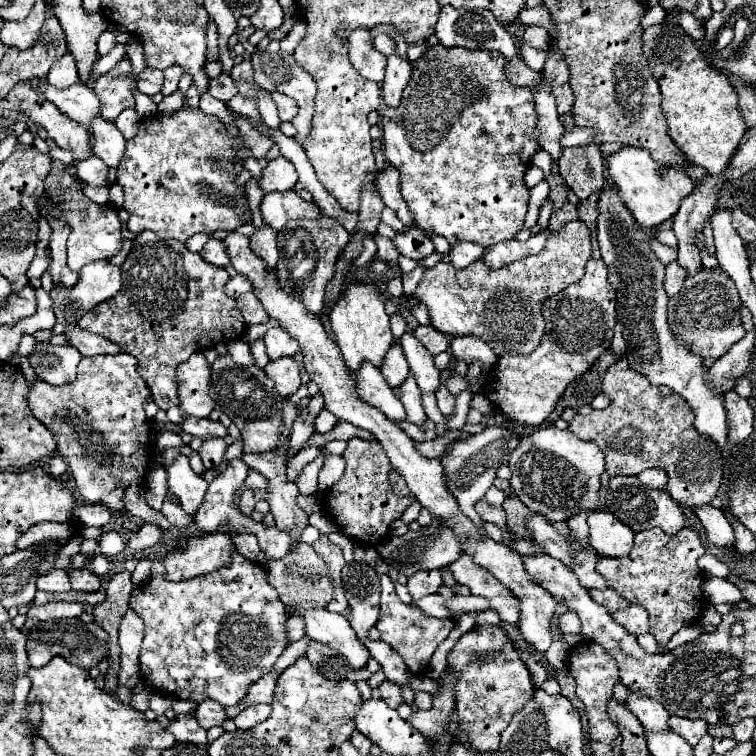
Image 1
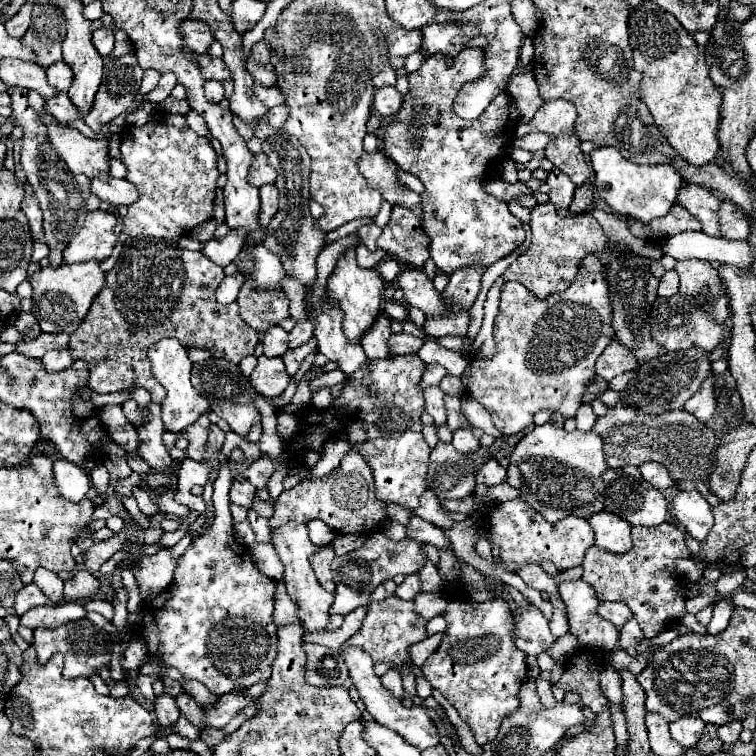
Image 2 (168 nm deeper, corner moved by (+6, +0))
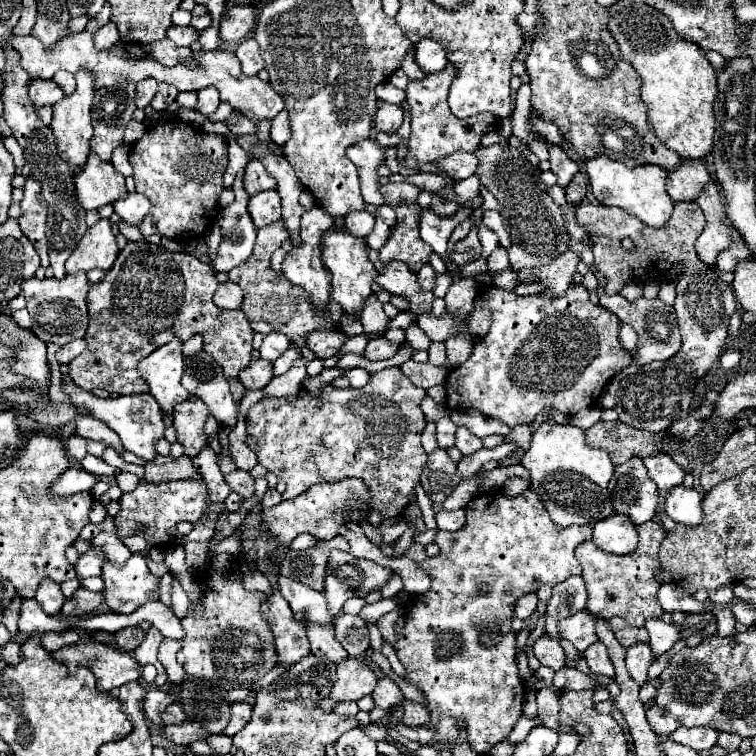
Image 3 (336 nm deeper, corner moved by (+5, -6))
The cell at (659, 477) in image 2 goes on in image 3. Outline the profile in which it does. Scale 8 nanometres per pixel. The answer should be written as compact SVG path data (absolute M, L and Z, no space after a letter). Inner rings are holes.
M654 455L646 457L644 465L648 469L648 477L656 483L660 491L670 491L670 487L676 487L684 481L684 469L672 461L670 455Z

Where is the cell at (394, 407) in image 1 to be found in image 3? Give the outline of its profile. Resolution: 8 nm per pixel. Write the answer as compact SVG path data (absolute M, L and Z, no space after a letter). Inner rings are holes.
M314 205L312 209L308 209L308 211L302 215L300 245L294 247L294 249L284 257L284 263L282 263L284 275L286 275L292 283L304 287L304 289L310 293L310 297L312 297L312 307L314 307L316 311L324 311L324 307L326 307L326 303L328 303L328 299L330 299L330 275L328 275L326 265L324 265L324 261L322 261L322 247L320 247L320 243L322 243L322 233L324 233L326 229L330 229L332 225L334 225L334 219L332 219L322 207L316 207L316 205Z

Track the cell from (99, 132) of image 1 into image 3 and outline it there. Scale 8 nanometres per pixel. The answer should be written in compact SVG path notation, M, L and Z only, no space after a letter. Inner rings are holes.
M40 77L30 79L28 93L30 93L30 99L36 107L54 105L56 101L60 101L64 97L62 89L56 85L54 79L40 79Z

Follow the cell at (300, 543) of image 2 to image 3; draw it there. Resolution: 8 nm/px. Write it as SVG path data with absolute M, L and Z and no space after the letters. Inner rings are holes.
M310 623L306 627L308 631L308 639L310 639L310 653L316 655L316 657L322 657L334 665L346 661L348 653L346 649L336 641L334 637L334 629L328 629L328 627L322 627L322 625L314 625Z

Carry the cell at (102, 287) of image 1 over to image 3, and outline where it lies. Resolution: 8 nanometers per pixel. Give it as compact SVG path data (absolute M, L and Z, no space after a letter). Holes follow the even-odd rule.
M78 271L74 275L66 275L64 279L26 279L22 281L22 295L26 297L26 309L32 317L32 331L38 335L44 343L56 343L66 345L74 339L80 339L86 335L88 327L88 295L90 283L86 279L86 273Z

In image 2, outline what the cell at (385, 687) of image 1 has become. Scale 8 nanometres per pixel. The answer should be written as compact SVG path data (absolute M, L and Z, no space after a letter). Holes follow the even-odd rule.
M389 671L389 673L385 673L385 675L381 677L381 683L383 683L383 687L385 687L387 691L391 691L399 701L403 699L405 691L403 691L403 685L401 685L401 675L399 675L397 671Z

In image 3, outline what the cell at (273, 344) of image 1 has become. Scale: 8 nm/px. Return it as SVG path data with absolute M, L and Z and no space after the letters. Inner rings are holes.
M270 333L260 345L260 357L266 361L276 361L290 347L290 339L282 333Z

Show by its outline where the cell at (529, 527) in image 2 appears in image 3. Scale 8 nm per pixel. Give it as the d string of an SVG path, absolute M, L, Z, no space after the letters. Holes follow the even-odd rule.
M526 489L524 493L520 493L520 495L516 495L516 497L508 497L504 491L480 493L480 495L476 495L476 497L478 497L478 499L472 499L472 501L466 505L466 525L464 525L462 529L452 531L452 533L450 533L450 531L438 531L438 533L436 533L436 539L434 539L434 541L436 541L436 545L440 547L440 555L436 555L436 557L426 557L426 559L420 563L420 569L426 571L426 575L432 579L432 585L430 585L430 589L428 589L426 593L416 595L416 599L414 599L414 601L410 603L410 607L406 609L406 613L404 613L404 629L400 631L398 641L396 641L396 645L398 645L396 655L398 655L400 663L402 663L404 669L406 669L404 681L408 681L410 685L414 685L416 689L420 689L420 691L424 693L424 697L426 697L426 701L428 701L426 709L428 709L428 713L430 713L430 723L424 723L424 725L420 725L420 727L406 727L404 723L400 723L400 721L396 723L396 721L392 719L392 721L388 721L388 727L390 727L390 729L396 729L406 741L420 743L420 745L432 745L432 747L450 751L450 749L456 745L456 741L458 741L458 727L456 727L454 721L456 721L458 717L462 717L462 719L466 721L466 725L468 725L466 731L468 731L468 743L470 743L470 747L472 747L476 753L484 755L484 753L488 753L496 743L504 741L504 739L510 735L510 731L514 729L514 723L516 723L518 717L522 715L524 685L522 685L522 679L520 679L520 675L518 675L516 647L514 647L516 637L514 637L514 631L512 631L512 627L510 627L510 621L512 621L512 617L514 617L514 607L516 607L516 603L518 603L520 597L524 597L524 595L528 595L528 593L536 593L542 585L556 585L556 583L562 583L564 579L568 579L568 577L572 577L572 575L580 575L582 569L578 567L578 561L574 559L574 547L576 547L580 541L590 539L590 537L592 537L592 529L590 529L588 525L582 525L582 527L580 527L580 525L560 527L560 525L552 523L548 511L544 509L542 501L538 499L538 495L536 495L532 489ZM480 585L488 585L488 593L480 593Z

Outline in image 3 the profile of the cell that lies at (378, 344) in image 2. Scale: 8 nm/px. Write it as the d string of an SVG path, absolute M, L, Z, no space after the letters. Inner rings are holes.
M370 295L362 307L360 321L364 325L366 333L378 333L384 331L388 325L388 317L382 311L382 303L376 299L376 295Z

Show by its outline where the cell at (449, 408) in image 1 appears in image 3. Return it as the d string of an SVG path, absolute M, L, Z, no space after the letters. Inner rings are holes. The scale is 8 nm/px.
M458 427L458 431L456 431L456 447L462 451L462 455L472 455L478 449L482 449L482 439L472 435L466 427Z

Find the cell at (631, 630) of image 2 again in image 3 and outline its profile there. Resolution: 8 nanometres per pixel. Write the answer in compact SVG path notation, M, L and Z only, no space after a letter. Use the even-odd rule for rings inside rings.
M638 643L626 651L628 673L638 685L644 685L648 681L648 667L652 665L652 661L654 661L654 653L646 643Z

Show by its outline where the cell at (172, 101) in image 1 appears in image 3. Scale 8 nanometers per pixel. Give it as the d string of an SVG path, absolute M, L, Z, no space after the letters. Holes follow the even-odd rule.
M90 153L84 169L76 175L74 183L76 197L88 211L114 203L128 195L124 177L112 167L112 163L102 163L102 159L98 159L94 153Z

